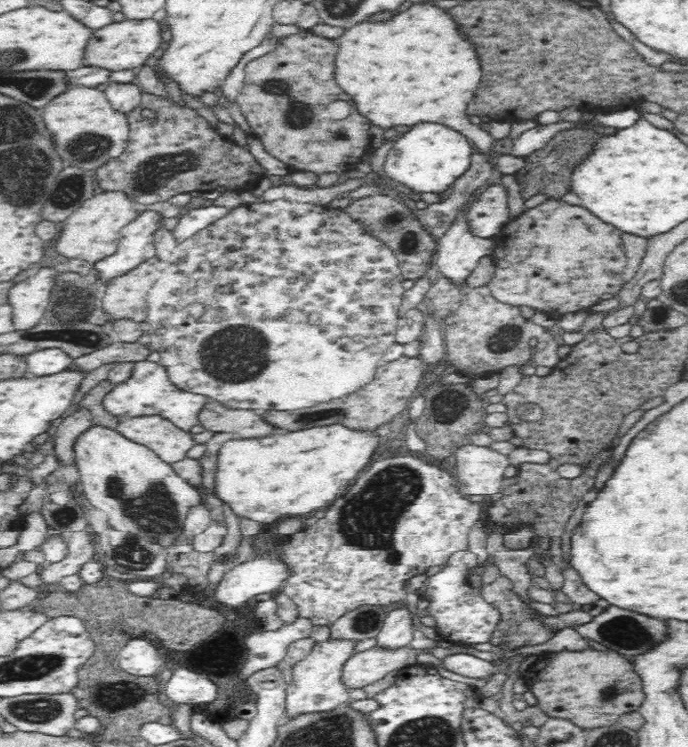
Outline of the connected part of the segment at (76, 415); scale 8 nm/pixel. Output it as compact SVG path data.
M79 406L72 415L59 419L52 430L55 434L54 453L61 458L61 462L66 465L73 463L73 445L76 436L86 430L94 422L93 414Z

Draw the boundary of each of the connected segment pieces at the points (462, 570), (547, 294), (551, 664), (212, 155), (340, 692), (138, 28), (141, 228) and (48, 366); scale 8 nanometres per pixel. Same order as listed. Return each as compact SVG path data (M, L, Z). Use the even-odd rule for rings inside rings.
M460 550L451 554L444 568L436 574L429 576L426 590L423 593L424 599L428 600L429 615L433 616L437 622L436 629L440 637L453 644L475 645L484 644L490 641L490 634L497 624L499 612L484 600L480 594L480 589L473 588L467 576L470 570L478 566L479 562L474 552L470 550Z
M548 198L510 219L493 237L494 274L487 287L508 305L525 305L546 314L588 311L602 296L616 296L625 284L622 272L627 258L620 234L586 208Z
M564 650L545 654L530 668L529 690L537 698L537 706L550 717L560 717L583 729L617 723L622 714L637 711L643 694L641 679L633 671L633 658L612 650Z
M220 85L194 96L203 102L203 107L196 108L197 111L178 105L171 97L141 94L138 106L125 114L130 125L128 148L122 156L96 170L102 190L122 191L144 207L168 201L178 194L212 192L219 186L240 195L251 192L268 176L268 171L258 163L249 148L239 146L226 138L224 132L216 131L220 122L232 126L246 124L240 110L232 106L234 100L222 93Z
M336 638L315 642L306 659L294 666L292 680L287 684L286 709L290 716L333 710L338 704L352 701L349 697L350 688L344 683L344 670L346 662L357 653L360 642Z
M153 17L146 20L125 19L109 24L94 31L94 36L86 49L86 62L112 71L132 69L138 71L158 48L166 47L162 34L164 34L164 24L160 24Z
M144 210L137 219L121 231L116 252L93 263L98 284L107 285L110 280L132 272L145 260L157 256L153 235L159 226L158 213Z
M58 348L37 350L24 356L28 376L48 376L66 370L73 360Z

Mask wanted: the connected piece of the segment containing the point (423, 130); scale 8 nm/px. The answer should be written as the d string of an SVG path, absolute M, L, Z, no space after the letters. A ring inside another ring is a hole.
M417 122L402 134L394 138L394 144L388 151L384 169L390 179L409 187L417 193L439 193L445 192L453 187L454 182L469 168L470 155L474 153L471 142L460 132L435 122Z

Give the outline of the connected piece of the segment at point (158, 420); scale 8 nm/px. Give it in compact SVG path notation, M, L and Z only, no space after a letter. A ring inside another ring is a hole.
M161 414L123 418L117 431L132 442L146 446L164 462L182 462L194 446L200 444L192 432L182 430Z

